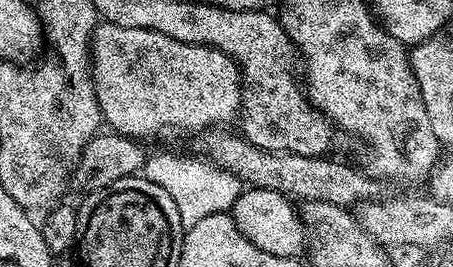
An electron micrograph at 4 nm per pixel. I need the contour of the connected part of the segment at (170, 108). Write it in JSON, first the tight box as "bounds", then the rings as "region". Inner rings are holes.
{"bounds":[92,21,240,140],"region":[[[101,21],[97,25],[95,32],[92,33],[92,53],[94,59],[94,85],[98,91],[99,97],[105,103],[116,102],[116,106],[105,105],[102,110],[102,118],[105,123],[108,122],[113,131],[117,134],[124,134],[127,138],[145,140],[144,138],[156,138],[159,134],[164,134],[167,130],[185,130],[189,136],[195,136],[203,131],[213,128],[223,127],[224,122],[228,122],[237,117],[240,113],[240,68],[230,56],[226,56],[215,46],[195,46],[174,40],[170,36],[162,36],[162,32],[154,32],[146,28],[122,28],[113,22]]]}

